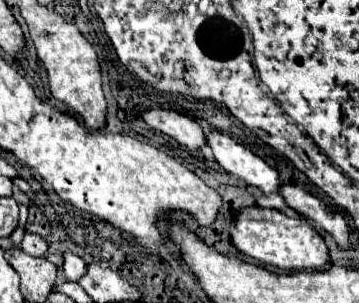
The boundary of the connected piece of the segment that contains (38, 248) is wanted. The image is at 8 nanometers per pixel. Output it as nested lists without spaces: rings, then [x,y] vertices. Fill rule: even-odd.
[[[25,232],[25,238],[23,238],[23,242],[21,242],[19,248],[21,248],[23,252],[31,254],[31,256],[45,256],[49,244],[47,244],[45,238],[41,238],[41,236],[37,236],[37,234],[31,234],[31,232]]]

